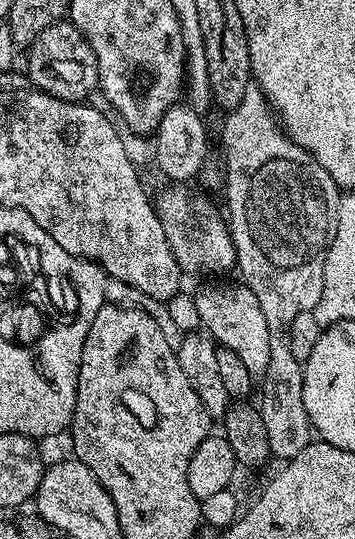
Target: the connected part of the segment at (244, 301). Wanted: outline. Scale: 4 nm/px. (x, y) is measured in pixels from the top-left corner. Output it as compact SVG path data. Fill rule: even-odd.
M237 285L208 287L205 291L195 292L194 298L198 317L207 334L219 346L234 349L234 353L238 353L238 358L246 364L246 369L250 369L253 380L263 380L270 365L270 325L266 325L266 313L262 313L258 297L254 297L250 288Z

